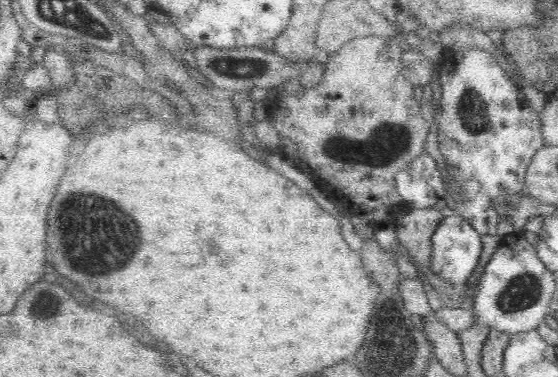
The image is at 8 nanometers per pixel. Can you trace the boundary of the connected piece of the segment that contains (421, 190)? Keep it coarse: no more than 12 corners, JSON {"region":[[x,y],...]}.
{"region":[[423,150],[396,174],[410,208],[449,198],[434,158]]}

